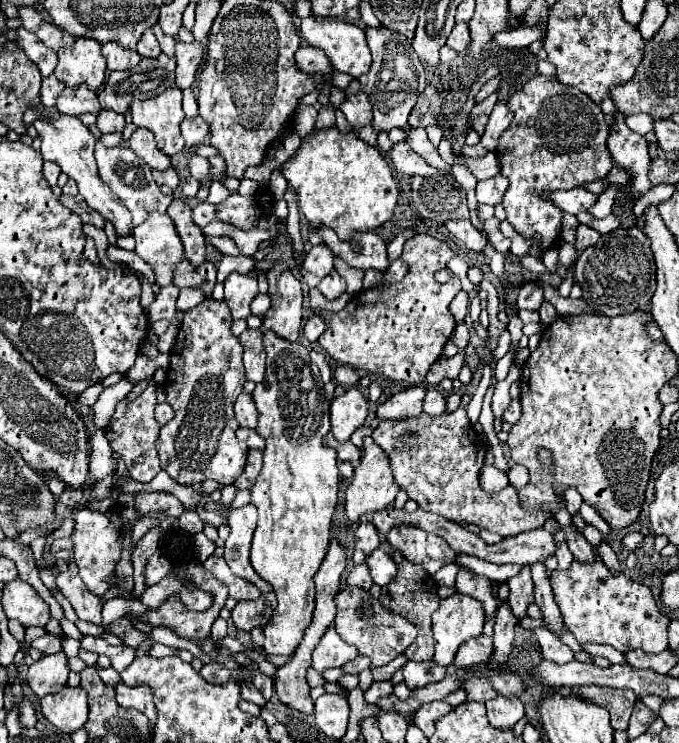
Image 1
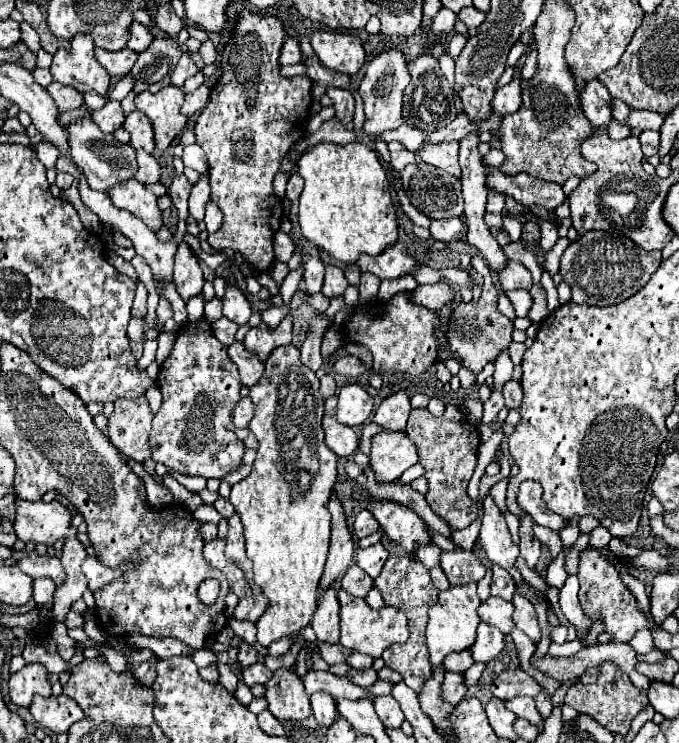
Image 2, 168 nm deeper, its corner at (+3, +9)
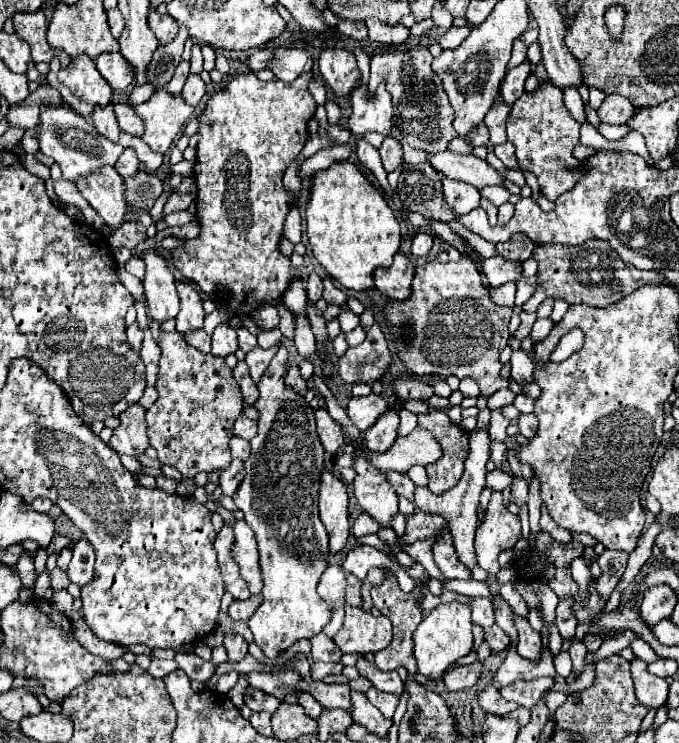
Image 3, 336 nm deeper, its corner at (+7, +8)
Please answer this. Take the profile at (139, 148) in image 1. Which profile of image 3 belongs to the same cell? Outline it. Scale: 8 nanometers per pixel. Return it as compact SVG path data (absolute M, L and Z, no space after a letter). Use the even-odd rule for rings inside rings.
M118 102L118 104L114 104L114 112L116 112L118 126L122 128L122 132L128 132L132 136L144 134L144 120L132 110L132 106Z

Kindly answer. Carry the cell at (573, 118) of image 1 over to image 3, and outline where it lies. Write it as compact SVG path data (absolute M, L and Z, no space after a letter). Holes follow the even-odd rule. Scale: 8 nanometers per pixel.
M542 82L542 86L538 86L534 92L526 92L514 102L506 120L508 140L516 146L518 166L538 178L540 190L552 202L564 194L564 190L572 190L572 186L582 178L582 174L576 170L580 162L572 156L574 144L578 144L580 124L570 116L562 96L562 90L552 82Z

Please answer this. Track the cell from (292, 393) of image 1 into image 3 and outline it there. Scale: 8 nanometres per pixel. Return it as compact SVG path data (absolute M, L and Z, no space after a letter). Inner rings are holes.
M280 346L258 382L260 396L254 404L260 412L258 434L250 440L252 454L244 462L246 476L234 494L234 504L256 532L264 578L264 602L248 620L248 626L254 634L254 642L270 660L302 638L312 640L332 616L328 604L316 592L316 584L330 556L328 534L318 516L324 448L316 434L314 410L308 408L304 398L284 386L288 368L288 352Z

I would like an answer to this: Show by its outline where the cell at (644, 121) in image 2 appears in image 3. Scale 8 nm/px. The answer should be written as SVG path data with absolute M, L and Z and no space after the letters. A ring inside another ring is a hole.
M608 94L598 108L598 118L604 124L626 124L626 120L632 118L632 114L634 114L634 108L628 102L628 98L618 94Z

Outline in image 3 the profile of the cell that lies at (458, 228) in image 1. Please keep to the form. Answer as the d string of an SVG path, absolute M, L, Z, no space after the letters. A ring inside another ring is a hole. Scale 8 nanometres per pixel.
M420 232L420 234L416 234L414 238L412 238L412 256L426 256L428 254L428 250L432 248L432 236L430 234L424 234L424 232Z

